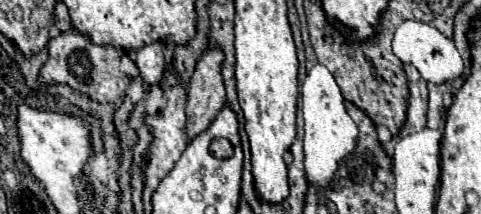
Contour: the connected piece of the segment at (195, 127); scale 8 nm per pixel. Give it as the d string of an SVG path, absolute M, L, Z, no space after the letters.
M208 49L190 79L188 91L186 91L186 137L188 143L204 133L216 115L222 111L226 103L224 83L220 75L220 63L224 55L220 49Z

